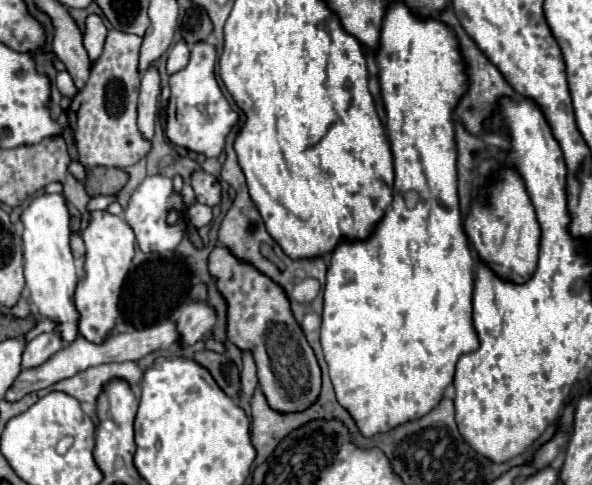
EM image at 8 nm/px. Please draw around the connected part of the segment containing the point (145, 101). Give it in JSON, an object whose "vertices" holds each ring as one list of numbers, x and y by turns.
{"vertices":[[152,63,142,75,140,101,138,101,138,127,146,139,154,137,158,95,160,95,160,73,158,73,158,65]]}

